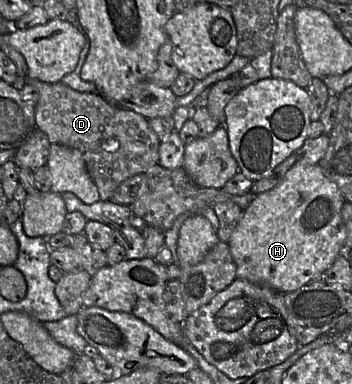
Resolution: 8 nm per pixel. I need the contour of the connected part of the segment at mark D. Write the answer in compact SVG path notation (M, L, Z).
M28 80L27 84L35 86L39 92L35 108L36 128L47 135L51 144L65 145L82 153L100 200L110 201L123 181L146 173L158 163L160 141L148 119L141 114L110 103L99 93L78 92L61 81Z

